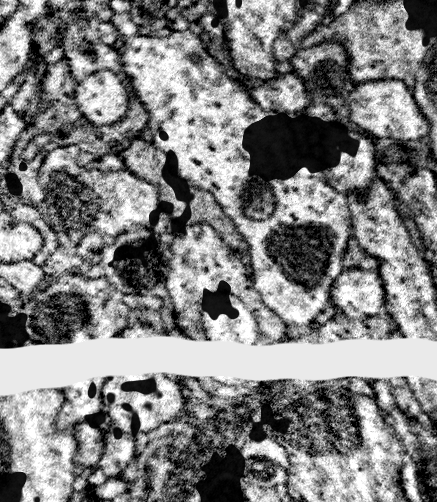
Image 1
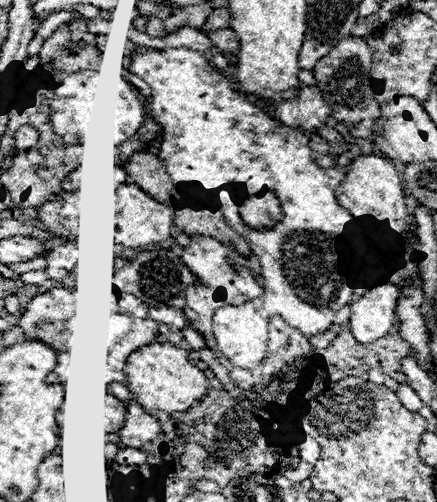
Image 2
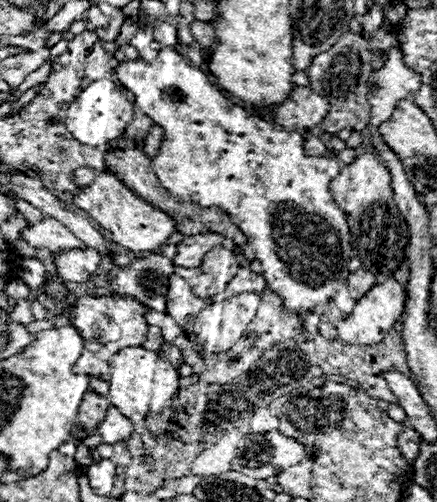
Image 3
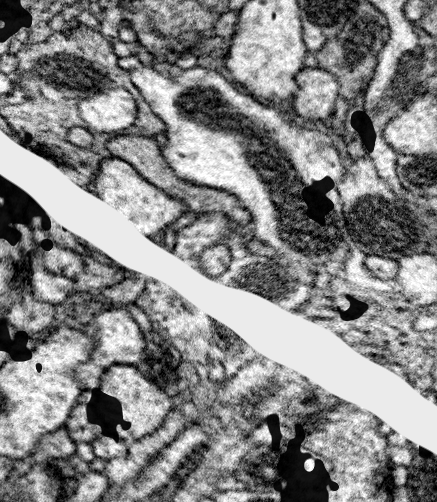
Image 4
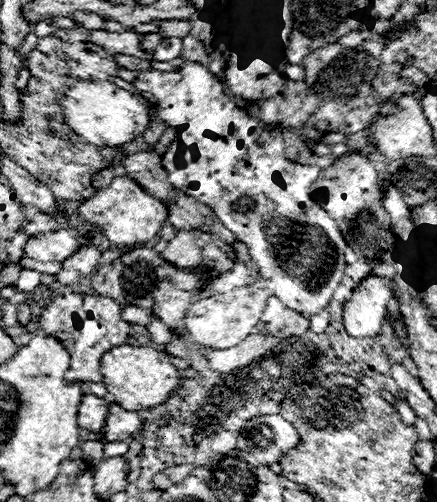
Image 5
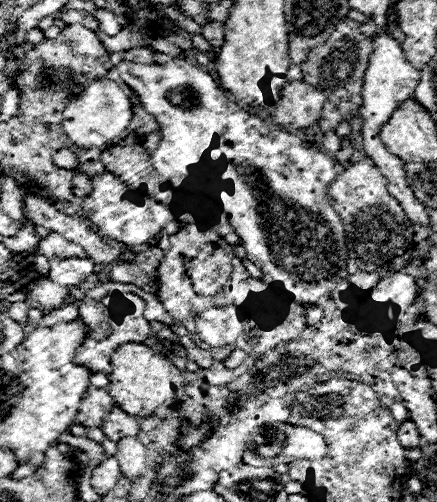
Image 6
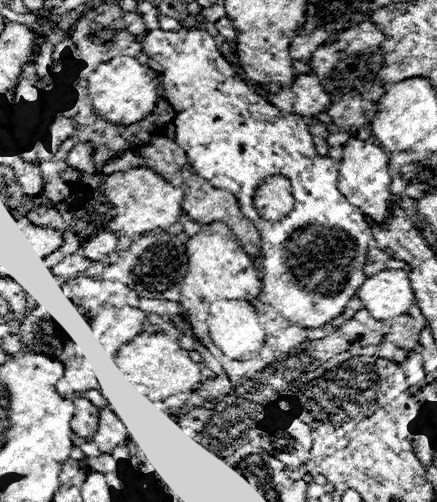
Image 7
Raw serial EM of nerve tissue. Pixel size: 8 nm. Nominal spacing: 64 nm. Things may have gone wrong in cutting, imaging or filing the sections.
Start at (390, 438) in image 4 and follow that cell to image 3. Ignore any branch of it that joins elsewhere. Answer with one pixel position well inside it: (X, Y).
(409, 443)

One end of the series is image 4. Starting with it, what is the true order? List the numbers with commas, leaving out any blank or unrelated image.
4, 6, 3, 5, 2, 7, 1

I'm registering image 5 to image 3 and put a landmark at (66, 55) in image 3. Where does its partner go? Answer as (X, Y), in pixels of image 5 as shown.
(39, 48)

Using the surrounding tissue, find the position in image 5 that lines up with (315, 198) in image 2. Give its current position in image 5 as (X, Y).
(289, 195)

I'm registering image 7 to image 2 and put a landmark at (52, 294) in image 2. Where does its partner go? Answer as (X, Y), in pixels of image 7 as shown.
(78, 287)

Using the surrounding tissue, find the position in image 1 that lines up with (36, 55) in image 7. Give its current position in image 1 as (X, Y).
(23, 61)

